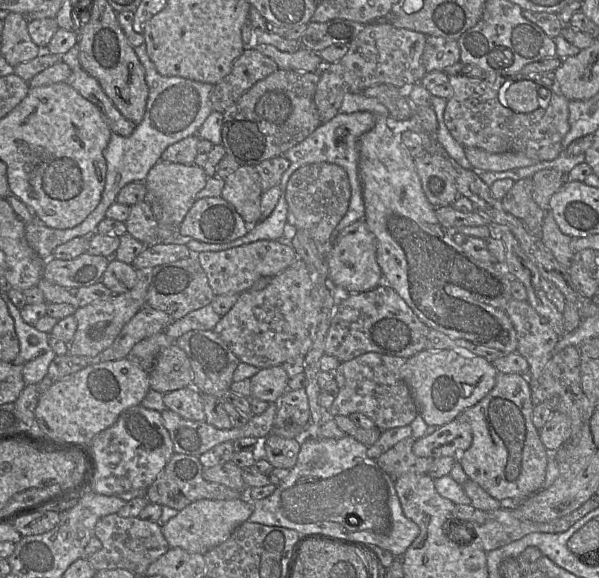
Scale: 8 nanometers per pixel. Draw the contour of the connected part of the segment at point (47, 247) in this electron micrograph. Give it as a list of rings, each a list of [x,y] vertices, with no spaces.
[[[146,45],[133,47],[145,69],[145,79],[149,89],[143,120],[136,125],[129,136],[112,133],[104,150],[107,163],[105,187],[98,206],[79,225],[68,229],[57,229],[45,224],[25,224],[25,235],[29,245],[44,260],[53,257],[59,245],[80,236],[96,233],[97,225],[106,217],[107,209],[116,202],[117,194],[128,183],[145,181],[150,169],[161,159],[162,153],[170,145],[197,134],[198,130],[213,111],[210,95],[213,85],[182,77],[163,76],[158,73],[150,60]]]

